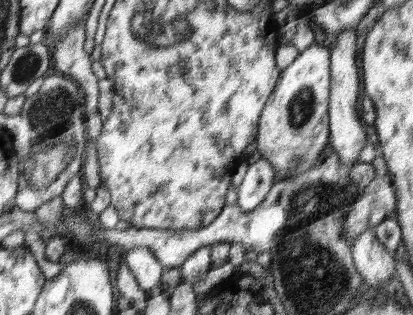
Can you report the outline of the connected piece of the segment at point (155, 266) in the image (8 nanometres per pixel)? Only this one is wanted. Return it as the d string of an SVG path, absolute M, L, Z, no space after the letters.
M136 247L126 250L127 269L133 272L141 290L151 291L160 281L163 267L148 247Z

